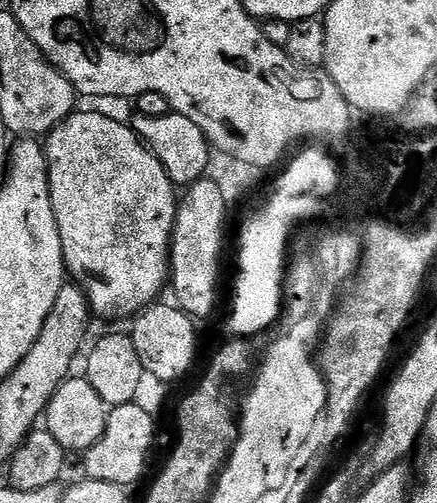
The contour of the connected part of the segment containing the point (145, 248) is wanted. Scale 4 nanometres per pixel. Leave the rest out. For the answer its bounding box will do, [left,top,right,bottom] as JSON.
[44,110,179,319]

